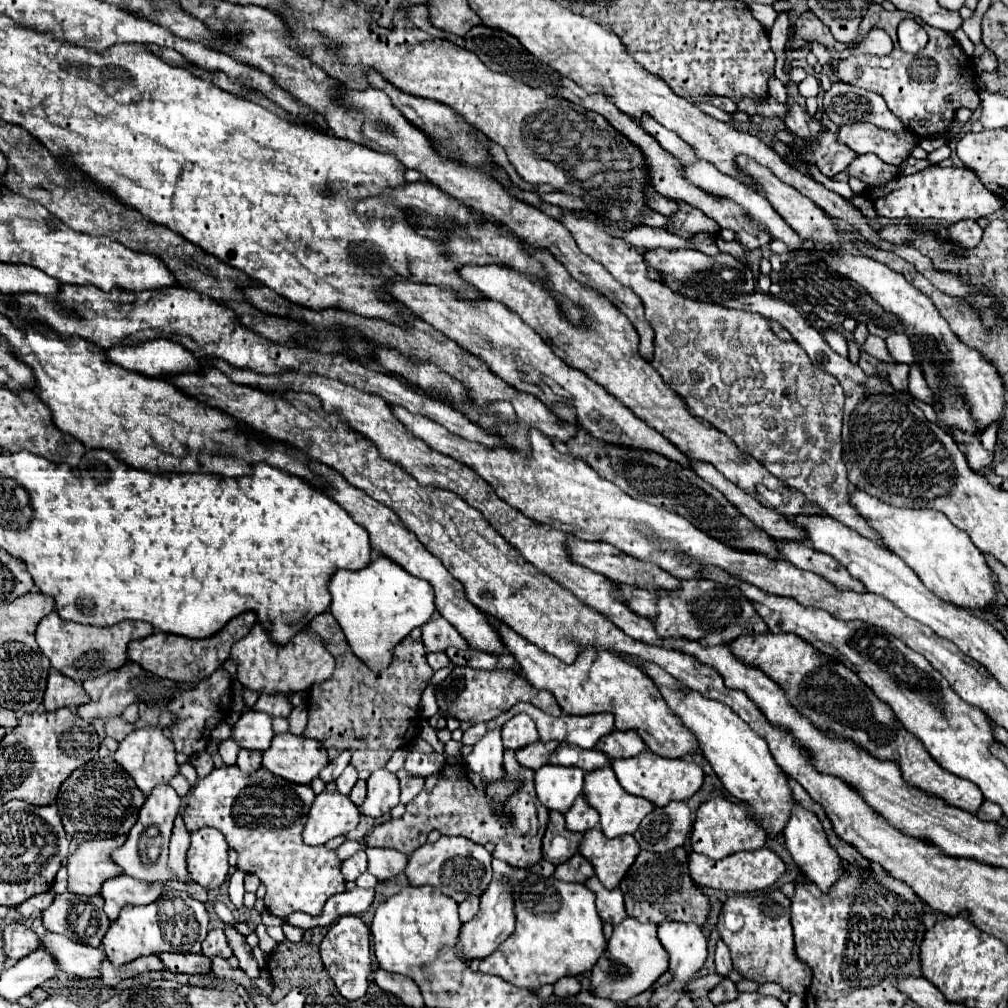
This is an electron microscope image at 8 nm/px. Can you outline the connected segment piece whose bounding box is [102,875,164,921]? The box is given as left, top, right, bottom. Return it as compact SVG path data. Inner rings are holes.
M118 875L102 885L104 911L110 921L118 919L118 913L124 905L150 905L164 893L162 885L138 881L128 875Z

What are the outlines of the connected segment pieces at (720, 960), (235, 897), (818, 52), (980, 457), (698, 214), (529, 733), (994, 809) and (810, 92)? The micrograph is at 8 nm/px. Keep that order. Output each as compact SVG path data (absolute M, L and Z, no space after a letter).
M718 939L716 943L716 971L720 975L728 975L732 971L732 959L730 959L730 951L726 947L726 943L722 939Z
M236 869L236 873L232 873L229 884L228 894L230 901L236 905L236 907L244 907L243 897L245 894L244 880L246 873L240 869Z
M810 41L810 51L818 57L818 61L820 61L820 65L832 65L832 51L828 49L828 47L824 47L824 45L820 45L818 41Z
M958 429L952 431L952 437L956 439L956 443L964 443L966 445L966 461L968 461L968 465L970 465L972 471L978 473L982 467L988 467L992 463L994 455L988 453L982 447L982 443L980 443L978 437L970 437L970 435L966 435L966 433L958 431Z
M680 203L680 211L676 215L672 215L670 219L672 219L672 227L668 227L668 231L676 233L680 237L692 237L700 231L718 235L718 231L720 231L720 227L714 219L706 217L700 209L694 209L686 203Z
M518 713L502 725L502 739L506 749L522 749L534 741L538 741L538 729L526 713Z
M984 801L976 815L982 817L982 821L1000 821L1000 817L1002 817L1002 809L1000 809L996 803Z
M813 75L807 77L798 84L799 93L805 97L816 97L819 93L820 83Z

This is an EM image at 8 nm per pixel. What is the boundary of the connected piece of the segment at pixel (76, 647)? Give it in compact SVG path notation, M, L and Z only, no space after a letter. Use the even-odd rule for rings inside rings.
M56 611L46 615L38 629L36 629L36 641L42 649L42 653L50 659L50 665L60 671L66 677L72 677L74 681L84 681L98 677L110 669L118 669L128 661L126 647L134 639L144 639L152 635L154 627L142 621L122 621L110 627L94 627L94 625L82 625L72 621L62 621Z

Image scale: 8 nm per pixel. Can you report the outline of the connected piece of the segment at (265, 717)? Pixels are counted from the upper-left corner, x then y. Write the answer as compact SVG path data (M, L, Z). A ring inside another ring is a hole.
M248 711L244 713L238 723L234 725L232 737L244 749L258 749L264 751L270 747L274 729L272 729L272 715L262 711Z

